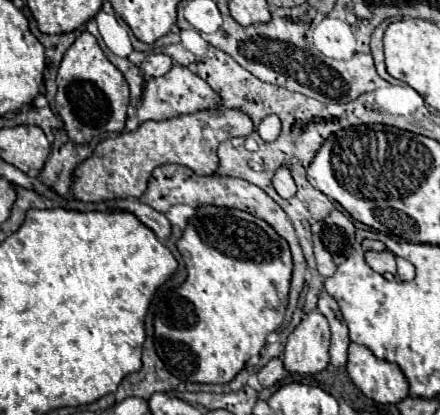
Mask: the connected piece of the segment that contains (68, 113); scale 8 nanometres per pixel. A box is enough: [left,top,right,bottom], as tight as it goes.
[56,30,130,144]

